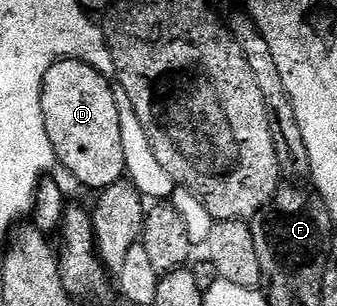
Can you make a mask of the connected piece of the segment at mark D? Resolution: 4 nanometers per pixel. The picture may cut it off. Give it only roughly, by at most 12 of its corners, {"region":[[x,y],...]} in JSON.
{"region":[[52,62],[40,112],[58,165],[102,192],[127,173],[108,75]]}

